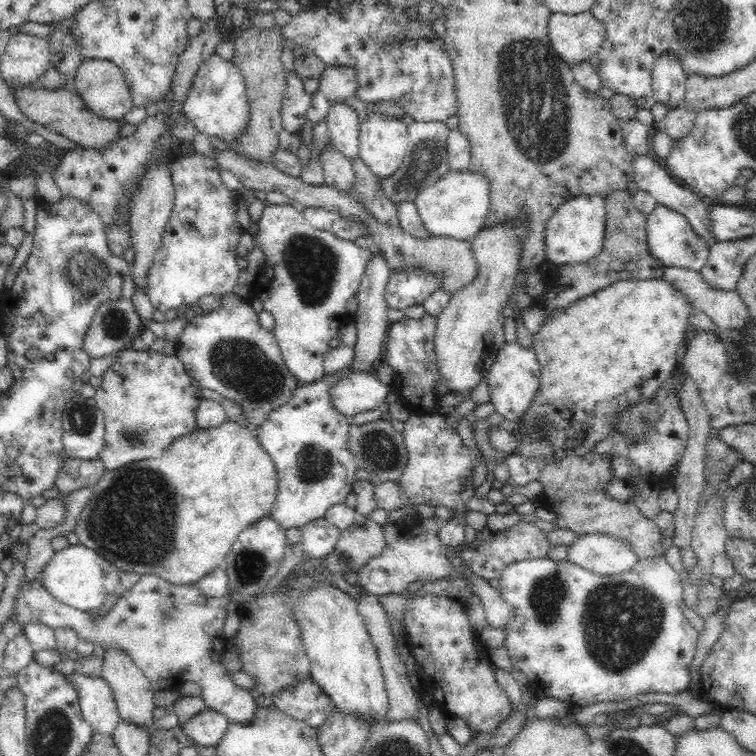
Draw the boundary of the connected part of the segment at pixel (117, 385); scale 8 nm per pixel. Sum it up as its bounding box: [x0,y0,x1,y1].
[95,347,201,471]

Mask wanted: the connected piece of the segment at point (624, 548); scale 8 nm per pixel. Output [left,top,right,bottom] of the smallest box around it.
[567,533,639,575]

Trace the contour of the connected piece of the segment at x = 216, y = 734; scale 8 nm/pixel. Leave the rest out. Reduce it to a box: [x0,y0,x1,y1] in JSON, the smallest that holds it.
[181,709,229,747]

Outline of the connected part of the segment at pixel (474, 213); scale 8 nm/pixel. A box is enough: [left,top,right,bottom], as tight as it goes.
[414,170,490,241]

